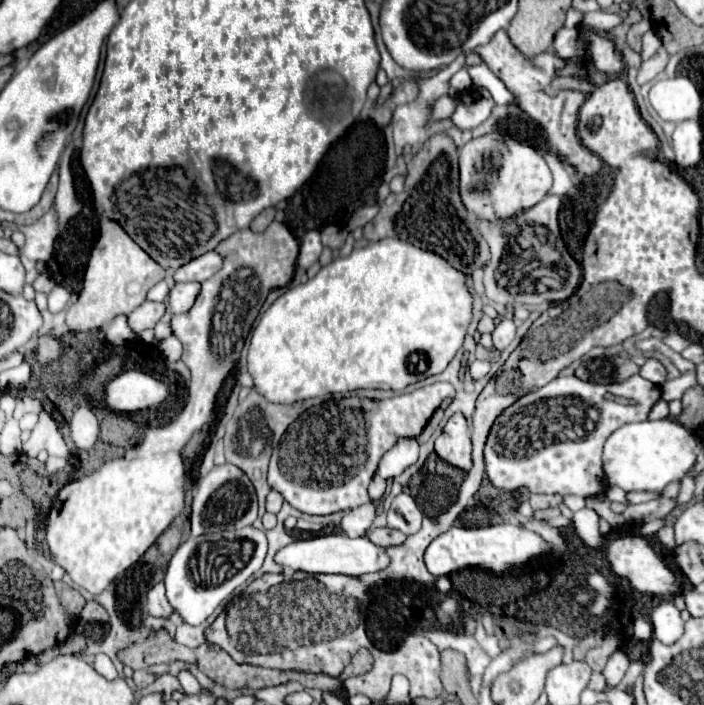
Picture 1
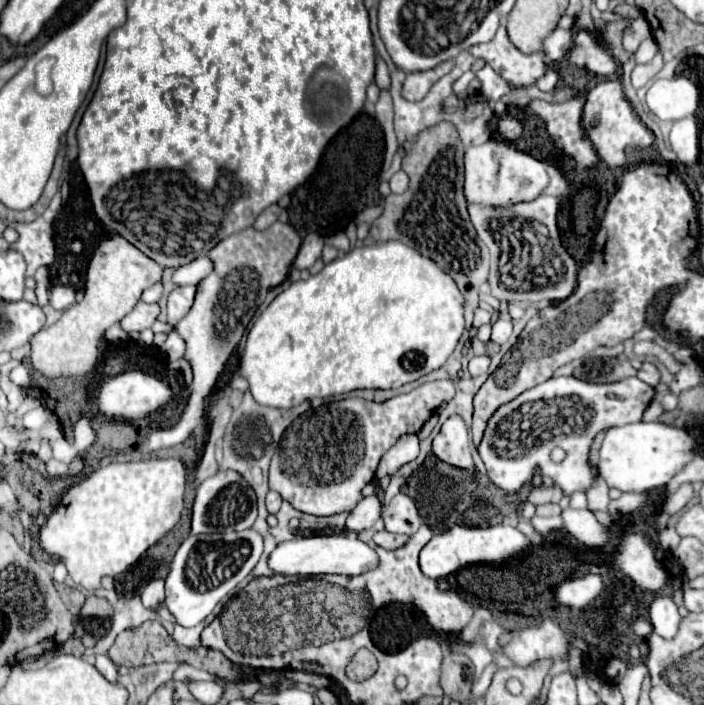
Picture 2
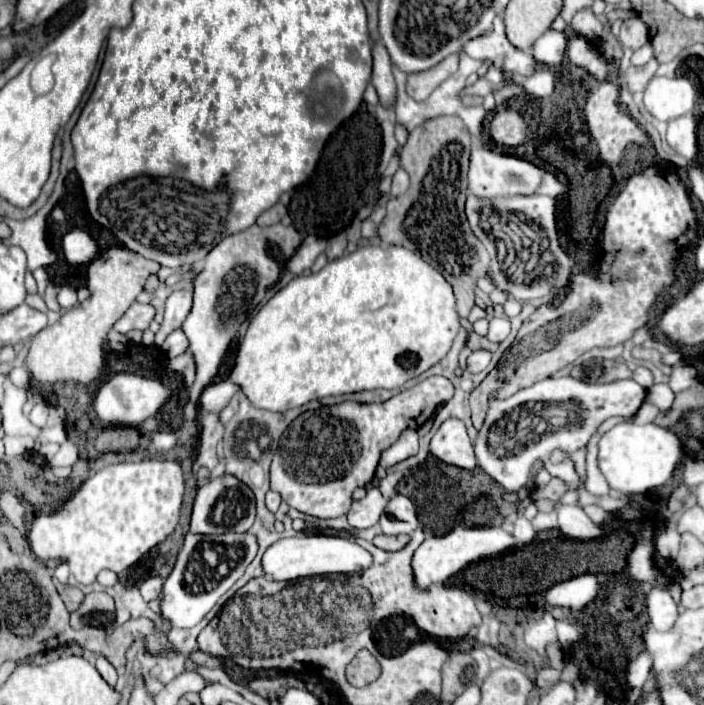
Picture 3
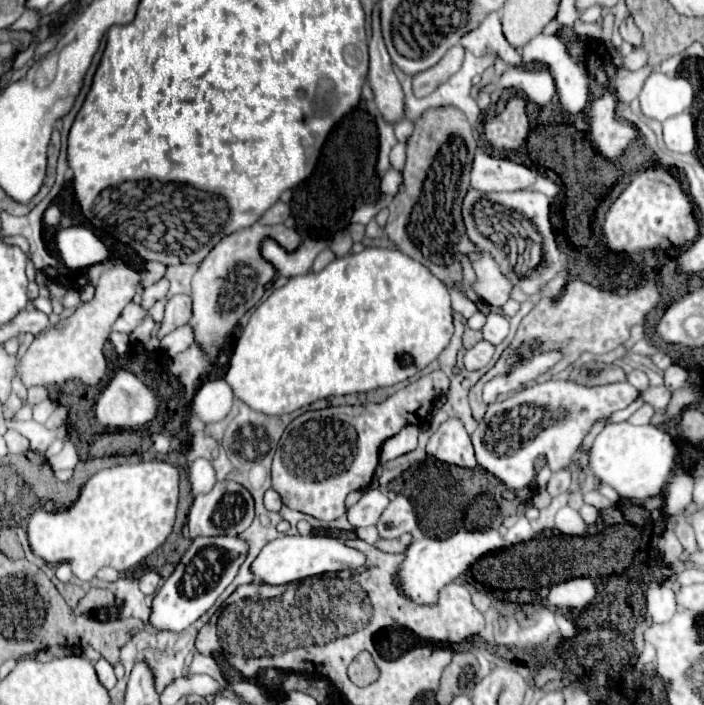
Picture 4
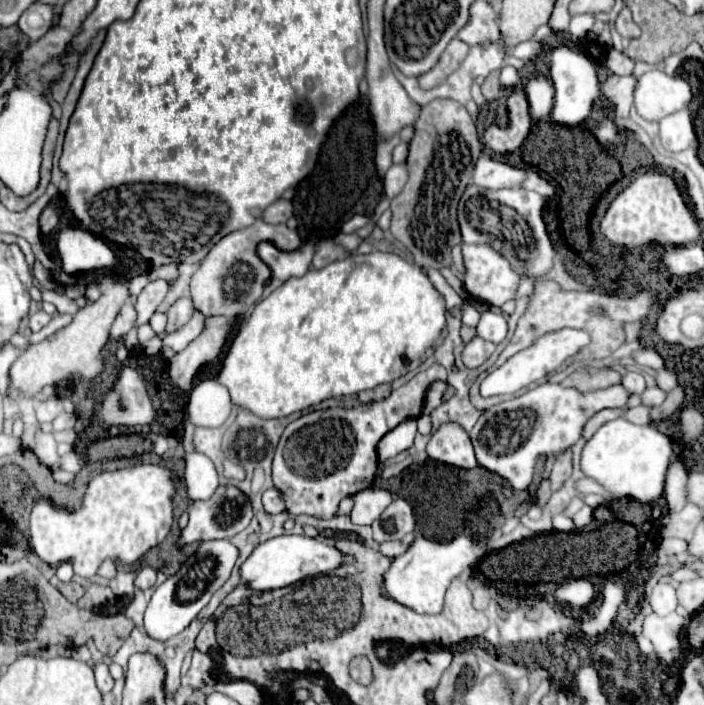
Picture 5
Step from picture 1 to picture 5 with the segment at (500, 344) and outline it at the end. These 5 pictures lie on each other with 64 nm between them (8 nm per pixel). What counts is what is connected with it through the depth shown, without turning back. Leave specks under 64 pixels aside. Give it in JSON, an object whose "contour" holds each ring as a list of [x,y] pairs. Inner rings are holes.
{"contour":[[[488,310],[488,312],[480,314],[480,322],[478,322],[476,330],[478,330],[480,338],[494,342],[494,344],[500,344],[506,338],[508,324],[506,324],[506,318],[502,314]]]}

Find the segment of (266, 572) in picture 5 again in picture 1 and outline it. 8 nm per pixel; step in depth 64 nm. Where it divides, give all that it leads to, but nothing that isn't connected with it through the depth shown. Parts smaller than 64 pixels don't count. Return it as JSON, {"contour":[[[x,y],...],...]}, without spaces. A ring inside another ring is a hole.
{"contour":[[[344,534],[330,536],[314,536],[310,540],[296,540],[284,548],[280,548],[274,560],[288,570],[302,570],[310,574],[346,574],[346,576],[362,576],[368,572],[378,572],[388,566],[388,556],[384,548],[372,544],[368,538],[348,538]]]}

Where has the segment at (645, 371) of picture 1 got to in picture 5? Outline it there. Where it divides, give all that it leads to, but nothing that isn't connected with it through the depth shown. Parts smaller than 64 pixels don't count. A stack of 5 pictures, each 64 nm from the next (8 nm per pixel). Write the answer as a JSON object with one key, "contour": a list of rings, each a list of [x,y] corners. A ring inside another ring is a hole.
{"contour":[[[628,372],[628,374],[622,376],[622,386],[626,388],[626,392],[630,396],[634,396],[634,394],[642,394],[644,392],[646,380],[644,380],[644,376],[640,372]]]}

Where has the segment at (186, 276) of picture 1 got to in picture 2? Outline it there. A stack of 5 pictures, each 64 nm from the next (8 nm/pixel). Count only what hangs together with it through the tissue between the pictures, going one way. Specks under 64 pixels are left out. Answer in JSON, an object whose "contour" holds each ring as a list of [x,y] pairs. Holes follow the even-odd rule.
{"contour":[[[200,256],[196,260],[192,260],[186,266],[180,266],[174,276],[172,282],[176,286],[184,286],[184,284],[198,284],[204,276],[208,276],[208,272],[212,272],[212,264],[208,264],[206,256]]]}

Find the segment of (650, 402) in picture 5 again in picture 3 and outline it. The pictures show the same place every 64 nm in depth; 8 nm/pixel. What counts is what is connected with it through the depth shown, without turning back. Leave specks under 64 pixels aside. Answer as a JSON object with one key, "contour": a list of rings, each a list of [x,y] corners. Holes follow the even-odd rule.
{"contour":[[[654,384],[646,390],[646,402],[652,402],[662,412],[666,412],[674,402],[674,392],[668,388],[668,384]]]}

